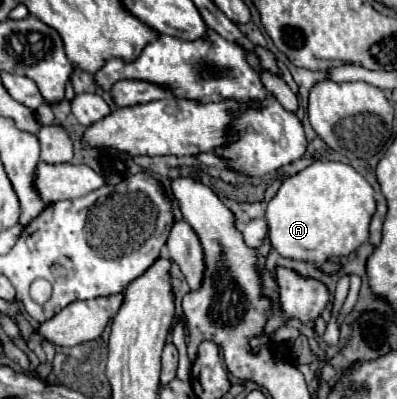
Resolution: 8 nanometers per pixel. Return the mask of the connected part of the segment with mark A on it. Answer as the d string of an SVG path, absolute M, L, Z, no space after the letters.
M313 161L297 175L287 177L281 189L277 191L277 195L271 199L265 215L269 225L269 239L273 249L277 249L281 257L291 257L291 259L301 259L301 261L311 261L321 265L329 257L349 255L351 251L367 243L369 221L375 213L375 207L377 203L373 197L373 187L351 165L339 161Z

